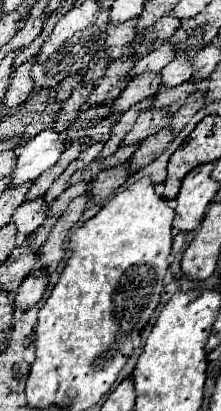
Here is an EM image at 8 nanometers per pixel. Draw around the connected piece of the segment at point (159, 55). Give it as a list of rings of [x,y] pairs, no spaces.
[[[161,45],[159,49],[151,51],[147,57],[143,57],[127,75],[129,81],[141,73],[159,73],[169,61],[173,61],[173,49],[169,49],[169,45]]]

